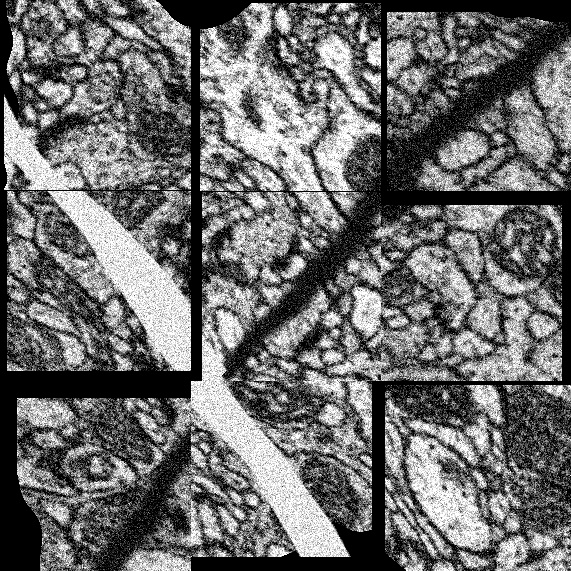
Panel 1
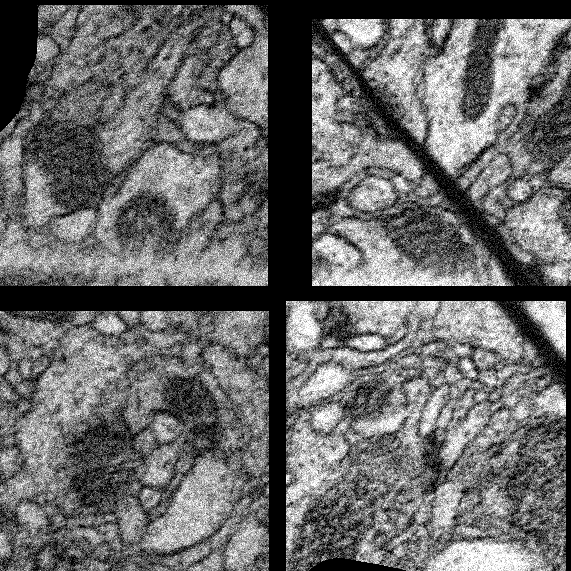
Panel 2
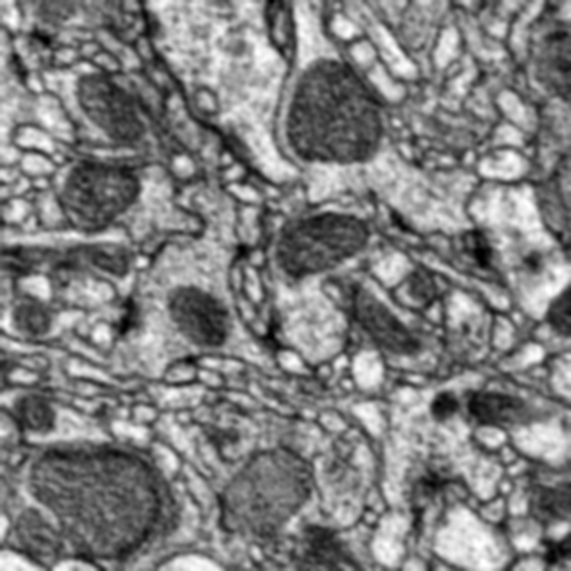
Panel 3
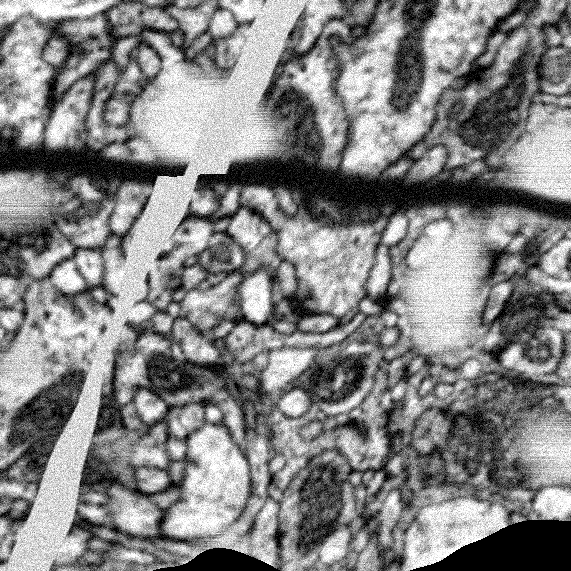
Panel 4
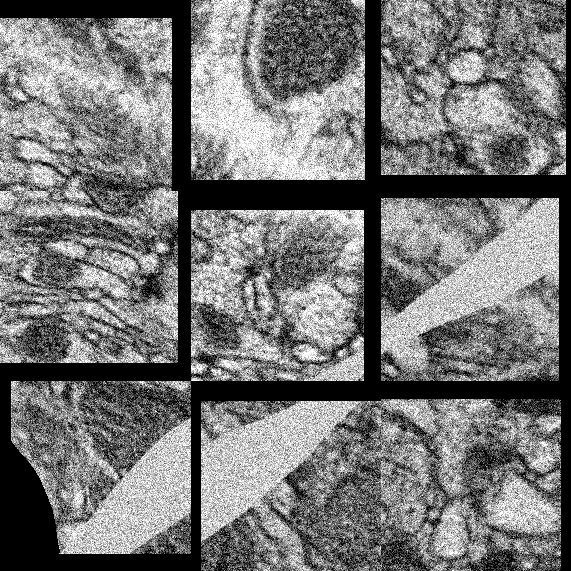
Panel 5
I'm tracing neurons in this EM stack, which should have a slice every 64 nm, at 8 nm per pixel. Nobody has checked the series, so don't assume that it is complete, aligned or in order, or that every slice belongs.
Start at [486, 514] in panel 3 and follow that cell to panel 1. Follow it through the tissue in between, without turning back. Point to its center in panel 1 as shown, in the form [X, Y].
[499, 506]

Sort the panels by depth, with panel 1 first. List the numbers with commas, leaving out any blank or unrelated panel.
1, 4, 2, 5, 3

